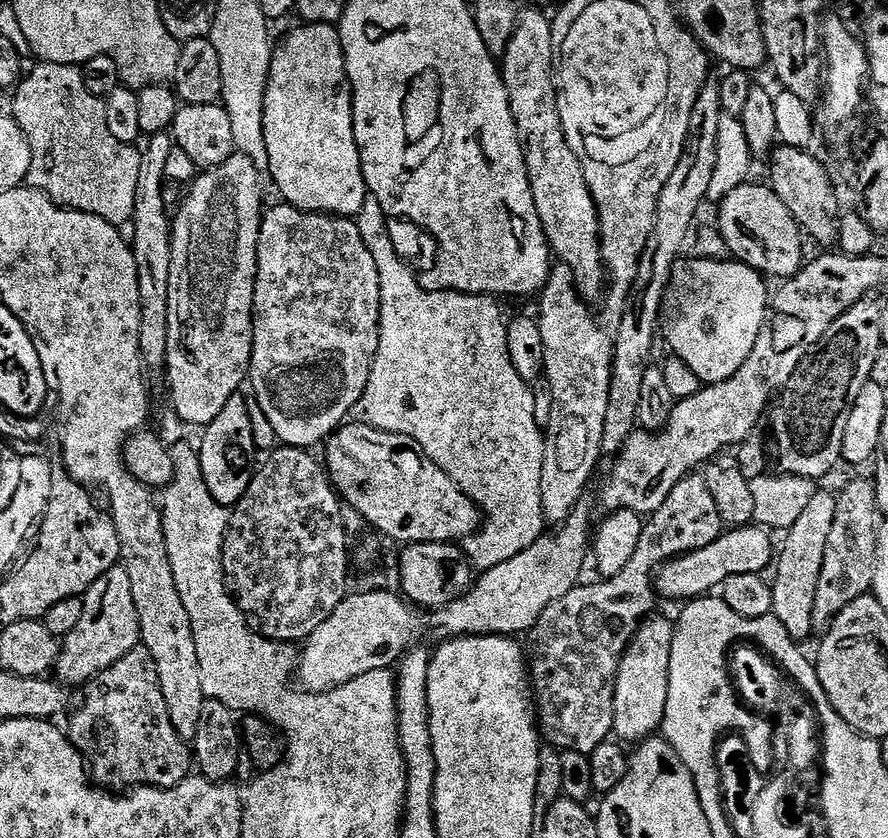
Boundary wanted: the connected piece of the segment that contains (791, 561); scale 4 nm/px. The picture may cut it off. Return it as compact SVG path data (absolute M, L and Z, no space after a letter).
M818 490L814 498L810 498L810 506L806 506L805 512L800 515L798 522L794 526L786 529L788 536L784 540L784 545L779 545L778 555L774 560L774 573L776 577L771 577L772 585L772 610L771 615L786 626L786 634L797 642L804 642L808 635L814 632L814 597L818 591L818 574L822 574L822 558L826 558L826 542L830 538L830 530L834 526L834 512L836 510L836 496L833 493Z

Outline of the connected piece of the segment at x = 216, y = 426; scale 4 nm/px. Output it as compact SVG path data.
M240 394L234 395L226 406L222 406L222 414L206 425L203 429L204 441L198 444L206 486L212 497L225 506L235 506L239 502L254 475L254 429L250 426L248 400L242 397Z

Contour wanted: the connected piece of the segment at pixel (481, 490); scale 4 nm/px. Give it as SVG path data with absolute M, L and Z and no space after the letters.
M371 194L366 198L360 215L355 217L358 230L362 234L362 242L366 242L366 250L374 258L374 266L378 266L380 279L380 337L378 338L378 354L374 358L374 366L370 370L370 382L366 382L366 390L362 390L362 398L352 408L352 416L357 424L368 424L390 434L402 434L414 438L418 446L422 446L425 454L464 491L480 509L482 513L482 527L463 541L462 547L472 562L473 569L483 570L493 568L502 562L510 562L522 550L534 546L546 532L544 519L544 495L542 494L542 466L544 465L544 438L545 429L540 428L534 418L534 394L532 385L527 380L518 378L518 370L514 370L514 362L510 362L510 350L506 346L508 325L506 316L500 313L495 299L487 294L469 294L467 292L453 292L439 290L440 292L427 292L416 281L417 273L407 263L404 263L394 250L394 242L390 242L388 233L389 217L385 216L378 198Z

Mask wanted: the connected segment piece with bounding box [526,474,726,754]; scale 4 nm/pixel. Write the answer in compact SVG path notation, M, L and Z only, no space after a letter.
M689 474L684 477L682 482L678 482L678 486L674 486L674 490L670 490L670 498L666 498L666 502L662 502L662 506L658 506L658 510L647 517L644 529L642 530L642 538L638 538L638 550L634 550L634 558L630 558L630 562L626 562L626 566L622 566L622 570L618 575L597 579L597 584L581 583L579 586L572 588L570 594L558 598L558 602L546 606L546 610L542 610L538 622L530 629L526 636L526 639L528 639L528 644L526 643L526 663L530 669L530 687L534 693L534 707L538 717L538 727L543 739L549 745L564 752L591 754L594 750L598 750L598 746L605 744L609 737L613 735L614 694L616 693L620 663L624 657L624 651L628 649L628 643L635 638L636 631L640 629L641 624L645 620L649 619L657 611L656 600L658 601L658 593L654 583L656 573L668 561L675 560L678 556L685 556L687 552L702 550L702 546L710 546L710 542L714 542L719 538L721 532L725 531L725 528L726 525L723 522L723 518L718 514L717 503L714 502L713 495L707 489L707 483L704 481L703 475Z

